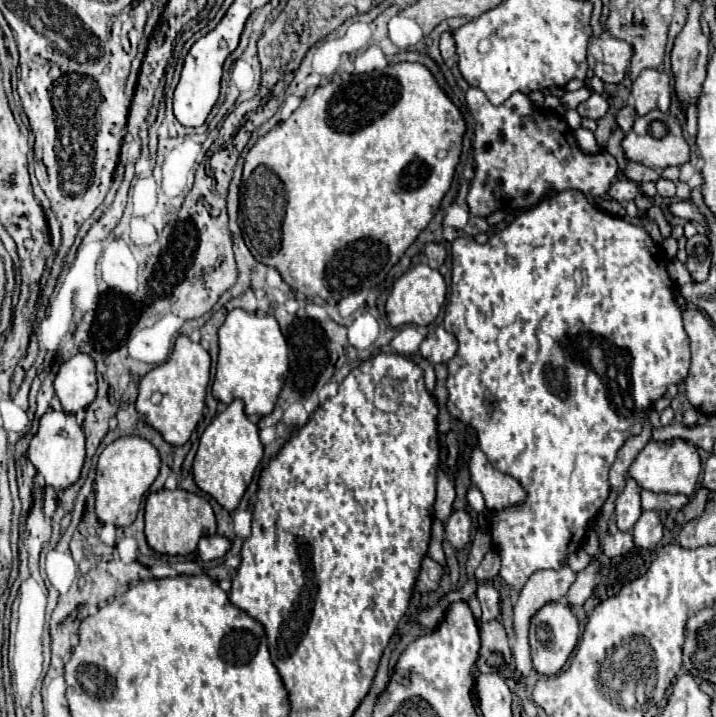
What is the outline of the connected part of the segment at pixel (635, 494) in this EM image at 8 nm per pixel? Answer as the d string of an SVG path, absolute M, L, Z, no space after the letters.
M627 478L627 484L615 502L615 520L621 532L629 532L641 516L639 492L641 492L639 484L633 478Z

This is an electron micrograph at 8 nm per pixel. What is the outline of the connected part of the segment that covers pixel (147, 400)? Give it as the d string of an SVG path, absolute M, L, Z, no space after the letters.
M179 334L167 362L159 364L141 378L139 398L135 402L137 412L143 414L145 422L157 428L161 436L169 440L169 444L183 446L189 440L191 432L195 430L197 422L203 418L205 396L209 386L209 368L211 368L209 352L199 342L193 342L189 336Z

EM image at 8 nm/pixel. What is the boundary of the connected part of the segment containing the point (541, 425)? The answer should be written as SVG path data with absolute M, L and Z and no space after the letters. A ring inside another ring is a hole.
M563 190L551 198L541 200L537 206L519 214L505 230L493 234L485 244L477 244L471 236L457 238L451 248L453 254L453 280L451 280L451 300L445 310L445 330L453 332L459 342L459 350L453 360L447 362L449 378L449 412L461 422L471 424L477 430L479 448L485 452L487 460L499 472L511 474L527 490L527 500L521 508L509 508L491 514L491 536L495 548L501 552L501 578L515 590L521 590L529 576L539 568L559 568L565 556L579 550L585 540L587 526L595 518L609 496L609 468L615 460L621 444L641 432L643 412L665 394L671 384L685 380L689 370L689 338L683 330L681 310L673 298L673 282L667 274L667 260L655 246L653 238L643 226L625 222L607 212L595 208L583 192ZM591 364L599 364L595 370Z

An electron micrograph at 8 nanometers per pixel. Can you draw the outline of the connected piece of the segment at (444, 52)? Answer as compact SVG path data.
M443 32L441 34L441 56L445 62L453 62L455 60L455 40L453 40L453 34L451 32Z

